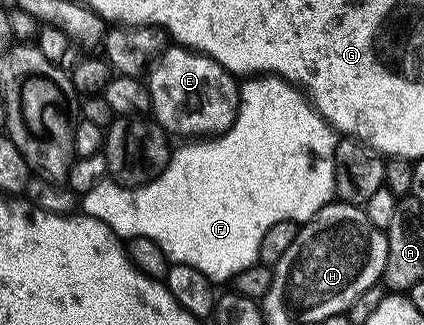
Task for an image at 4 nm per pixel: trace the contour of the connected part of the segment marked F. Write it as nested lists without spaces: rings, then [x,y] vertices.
[[[250,76],[241,83],[238,92],[238,115],[234,117],[227,130],[223,130],[217,136],[207,137],[205,140],[190,140],[187,146],[182,146],[173,151],[170,162],[164,168],[164,172],[158,178],[152,179],[144,186],[132,186],[127,188],[123,183],[113,180],[104,180],[96,184],[88,193],[81,195],[81,213],[92,216],[104,224],[110,226],[113,234],[117,234],[119,239],[127,238],[147,238],[157,244],[167,256],[171,263],[180,266],[191,266],[196,268],[196,272],[204,272],[204,276],[209,278],[211,283],[229,283],[244,268],[255,265],[258,262],[260,252],[260,240],[264,240],[264,232],[272,228],[272,224],[281,222],[297,222],[299,224],[307,222],[310,218],[320,212],[328,203],[335,201],[334,192],[334,153],[338,147],[339,135],[333,126],[314,109],[309,98],[299,87],[292,82],[287,82],[285,78],[277,76]]]

